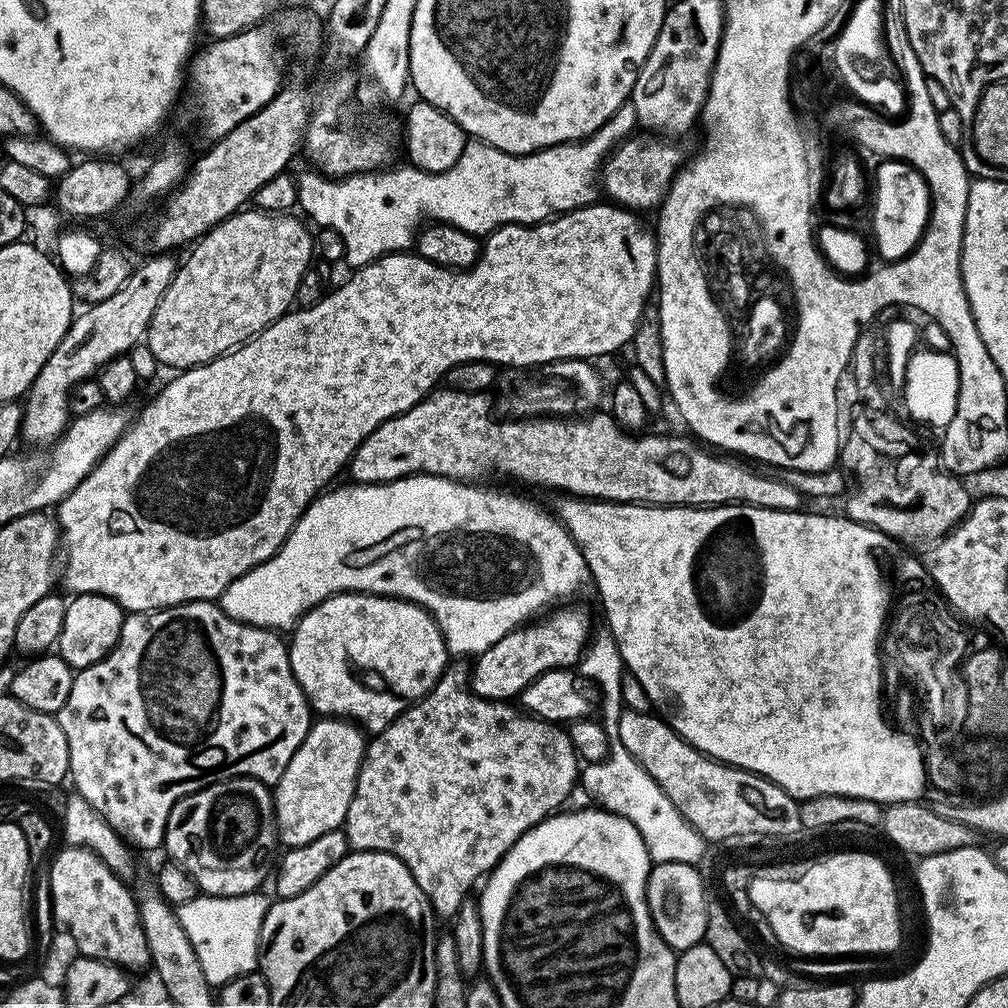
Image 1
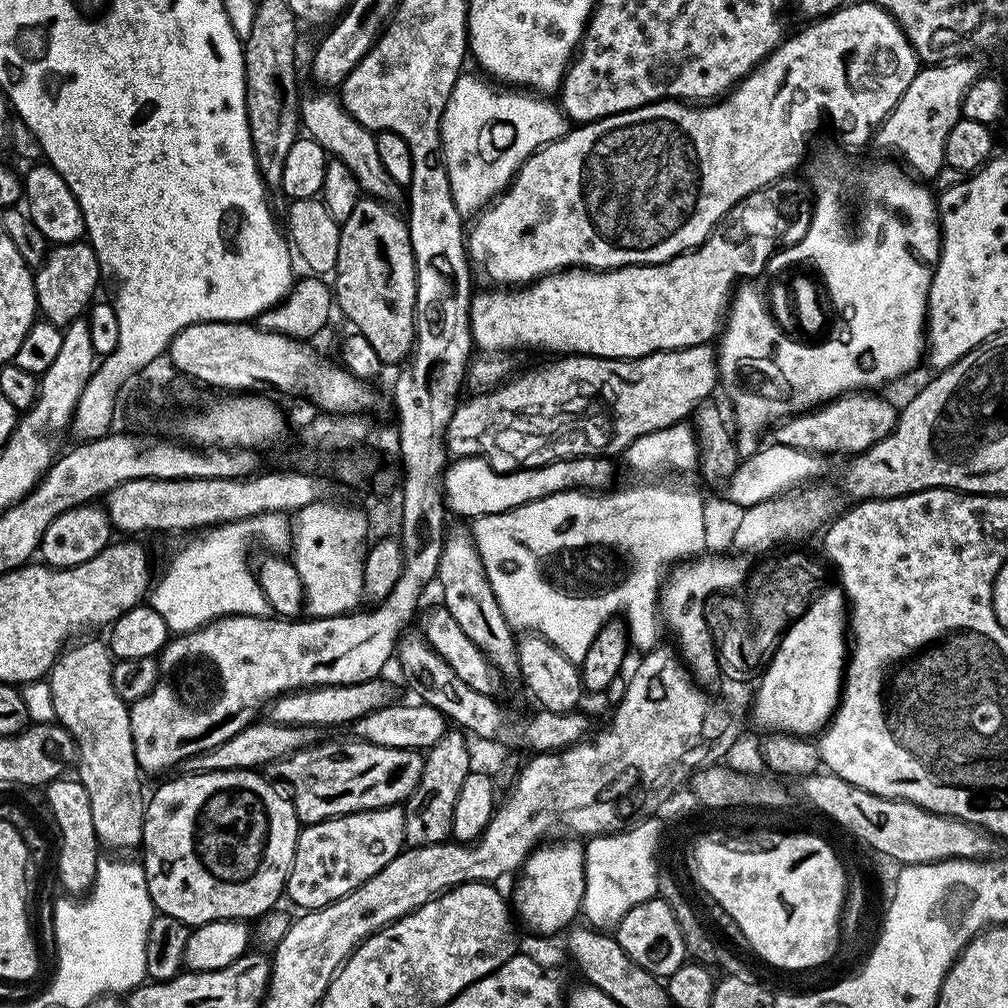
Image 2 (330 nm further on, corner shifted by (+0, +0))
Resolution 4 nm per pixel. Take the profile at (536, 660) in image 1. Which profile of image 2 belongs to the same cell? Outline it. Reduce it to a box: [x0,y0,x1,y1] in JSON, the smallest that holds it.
[270,678,388,730]

